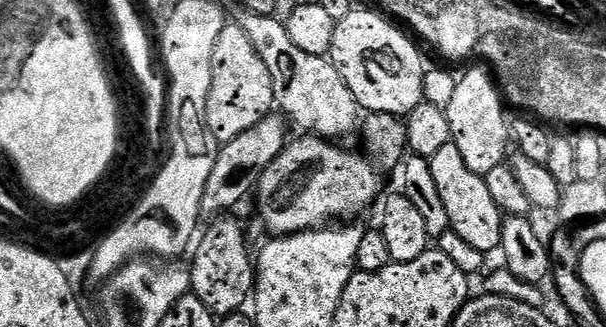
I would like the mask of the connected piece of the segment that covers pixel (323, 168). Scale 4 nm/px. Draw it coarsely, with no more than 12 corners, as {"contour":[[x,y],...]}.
{"contour":[[298,136],[259,178],[271,235],[354,220],[378,174],[362,154]]}

